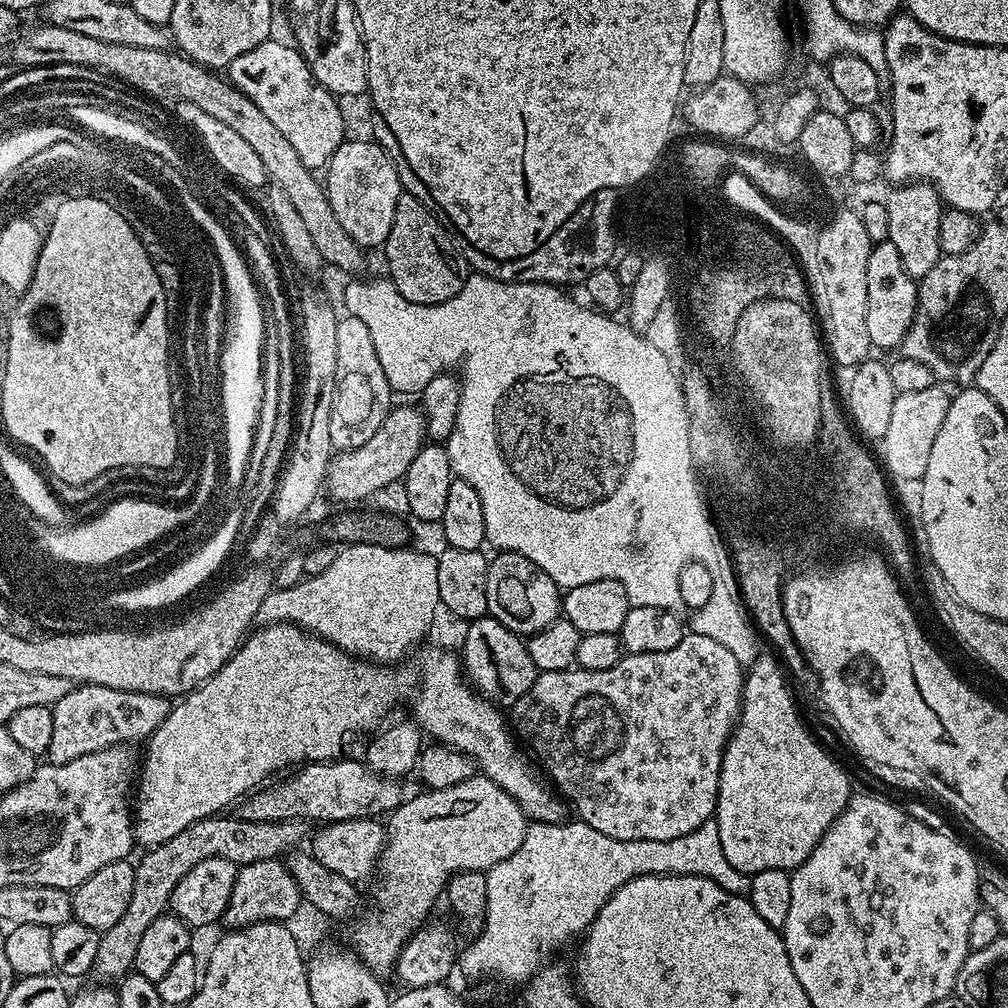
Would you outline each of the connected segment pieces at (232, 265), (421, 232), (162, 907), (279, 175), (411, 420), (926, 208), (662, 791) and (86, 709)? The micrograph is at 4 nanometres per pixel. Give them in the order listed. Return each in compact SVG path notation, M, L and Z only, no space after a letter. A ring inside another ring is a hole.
M212 224L212 236L216 236L216 245L220 247L220 256L224 256L224 270L225 270L225 282L224 290L226 293L226 301L228 300L228 337L223 337L222 343L225 346L225 353L221 356L221 397L225 400L227 404L227 419L228 419L228 428L231 428L230 431L230 443L228 445L228 453L232 454L235 457L235 460L230 464L231 465L231 477L232 480L237 482L240 481L241 469L248 465L248 460L244 458L251 457L252 454L252 439L254 438L254 430L256 429L256 419L260 413L260 407L262 406L262 394L264 393L264 387L262 386L262 346L264 345L264 314L266 311L265 301L262 299L261 291L257 285L257 280L253 276L253 271L250 267L249 261L246 259L243 264L240 264L242 260L236 260L236 254L239 252L240 248L238 247L237 241L234 240L228 244L228 240L224 240L224 234L227 232L227 228L223 232L220 232L223 228L223 224L216 228L218 224Z
M401 191L394 210L394 226L390 226L382 253L388 263L387 275L406 302L437 304L454 298L454 294L462 290L466 279L466 261L460 255L457 241L452 241L453 233L445 227L441 217L420 199L419 195Z
M217 814L186 826L182 834L174 834L174 838L166 842L149 847L145 851L148 853L140 861L135 861L134 891L130 894L130 903L126 906L122 918L118 918L118 922L114 922L110 930L100 933L98 955L94 958L91 979L96 979L93 980L96 982L119 982L133 971L139 942L150 927L150 922L169 911L174 886L178 886L178 882L186 878L188 871L198 866L198 862L217 856L239 866L259 860L284 858L289 852L299 849L303 840L305 843L309 832L310 824L306 820L250 822L235 814Z
M47 22L41 25L41 28L32 28L25 36L17 35L11 41L12 60L20 64L16 66L25 69L51 64L77 64L83 68L93 68L98 74L104 75L105 72L121 80L121 85L145 97L165 96L163 99L168 102L185 99L194 102L194 106L202 106L210 118L218 118L218 122L230 126L230 130L235 130L254 149L254 154L262 158L262 166L266 166L271 183L281 188L290 202L294 202L294 210L298 210L325 265L333 264L344 272L352 272L348 274L363 273L360 271L364 268L365 249L354 242L346 230L342 230L328 201L325 185L316 181L317 173L302 163L302 158L298 158L298 150L290 146L289 140L275 128L274 122L270 122L270 118L266 118L266 114L262 114L262 110L258 110L258 106L254 106L254 102L250 102L250 98L246 98L246 94L236 88L231 80L219 71L195 64L176 50L141 50L138 46L118 46L110 42L98 42L98 38L90 38L87 34L78 34L78 30L66 30Z
M404 404L393 407L389 412L386 422L378 426L378 434L370 437L370 442L362 446L352 448L348 452L340 452L333 455L332 465L328 467L328 478L326 481L326 492L336 500L341 500L344 506L352 506L355 500L364 500L367 496L372 496L375 492L380 492L383 488L388 488L391 484L399 485L404 479L406 470L410 470L410 462L418 454L418 450L424 447L426 443L426 417L419 407L411 408L410 405Z
M909 182L891 189L884 205L890 217L888 239L897 248L902 266L914 278L926 275L938 263L942 255L938 242L938 222L942 201L935 188L927 182Z
M689 631L682 638L682 642L678 642L678 646L673 646L670 650L658 650L658 654L624 654L619 662L610 666L610 670L541 672L530 686L530 690L526 690L526 694L522 694L522 698L518 698L516 703L511 705L510 720L514 725L515 735L527 745L531 755L542 765L543 771L558 789L559 795L571 807L572 804L576 807L575 815L583 824L594 826L594 830L600 831L601 834L610 834L610 838L619 840L682 838L682 834L698 830L702 822L715 817L724 748L728 745L736 721L740 719L740 700L744 697L745 675L745 669L730 650L726 650L721 643L714 642L713 638Z
M82 684L73 687L62 702L51 707L54 730L46 753L49 764L74 762L86 754L94 754L115 744L131 745L132 740L147 741L162 726L168 716L170 700L167 696L142 694L130 690L110 690L110 686Z

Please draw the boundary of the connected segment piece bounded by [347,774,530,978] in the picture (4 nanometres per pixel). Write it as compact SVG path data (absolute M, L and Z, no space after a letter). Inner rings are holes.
M483 774L466 778L458 782L458 786L446 786L446 790L420 790L417 796L409 795L387 817L384 852L380 855L380 862L374 873L376 885L372 888L376 908L370 909L364 917L361 915L355 921L357 924L353 926L352 933L348 936L349 941L347 940L352 951L371 972L381 978L387 977L387 972L389 975L395 969L396 959L404 944L421 922L428 918L426 916L431 914L436 899L445 895L448 881L466 870L487 873L488 869L502 862L502 858L514 854L514 850L522 846L522 838L526 838L529 823L518 802L514 802L514 798L510 798L510 794L502 790L502 786Z

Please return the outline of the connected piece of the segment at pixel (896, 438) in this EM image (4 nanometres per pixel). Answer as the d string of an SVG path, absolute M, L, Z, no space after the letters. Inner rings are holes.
M940 386L918 390L915 394L899 394L890 413L890 423L882 441L884 447L883 467L889 477L896 480L920 480L926 474L926 462L930 462L930 449L938 429L946 419L950 399Z

